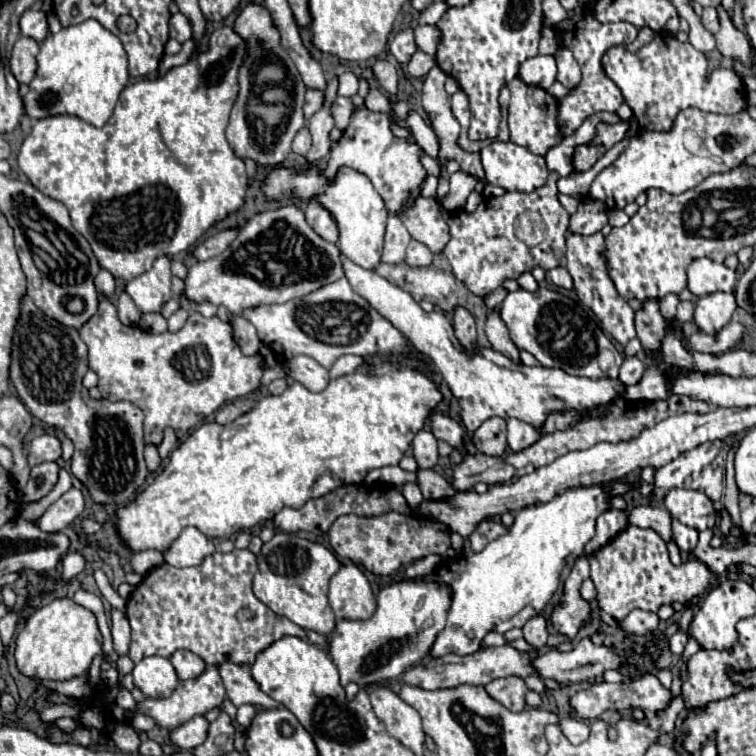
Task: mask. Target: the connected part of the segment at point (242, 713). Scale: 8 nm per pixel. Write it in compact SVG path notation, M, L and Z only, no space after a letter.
M244 704L244 706L240 706L238 708L238 724L242 726L242 728L247 729L250 726L250 722L252 722L252 718L254 718L254 714L256 714L256 708L252 706L252 704Z

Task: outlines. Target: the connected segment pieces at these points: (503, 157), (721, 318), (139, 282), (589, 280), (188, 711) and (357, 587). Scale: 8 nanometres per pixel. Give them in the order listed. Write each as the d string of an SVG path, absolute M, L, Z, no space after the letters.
M492 142L486 148L482 148L480 152L482 158L482 166L486 172L486 182L492 186L500 186L504 190L514 190L514 192L524 192L530 194L536 188L542 188L548 180L548 166L544 156L532 154L528 148L518 146L514 142Z
M714 292L706 294L696 302L694 322L706 334L716 334L724 328L736 310L736 300L732 292Z
M158 256L150 270L126 282L124 290L132 296L140 312L158 312L164 302L174 298L170 258Z
M596 232L592 236L578 236L578 234L568 234L566 240L566 260L568 260L568 272L574 278L574 288L576 294L580 298L580 302L584 302L586 306L594 306L594 314L598 316L602 330L610 332L614 340L618 340L622 346L636 338L636 330L634 330L634 310L628 306L628 302L616 292L614 282L608 278L606 272L606 260L602 258L602 250L604 250L604 234Z
M208 666L198 678L182 680L182 682L176 686L176 690L172 692L172 696L168 696L168 698L158 698L158 700L146 698L142 704L138 704L138 708L140 708L140 712L144 712L144 714L148 714L150 718L154 718L154 722L156 722L158 726L172 730L172 728L180 726L180 724L188 722L188 720L194 718L194 716L202 716L202 714L206 714L206 712L212 710L212 708L220 708L224 700L226 700L226 688L224 688L224 684L222 684L220 672L218 672L216 666Z
M346 564L332 576L328 600L338 618L366 620L376 610L370 582L356 564Z

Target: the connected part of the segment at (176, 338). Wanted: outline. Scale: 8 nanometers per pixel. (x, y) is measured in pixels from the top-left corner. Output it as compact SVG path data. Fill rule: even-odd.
M102 298L100 308L80 328L80 336L88 346L88 360L90 368L98 374L98 390L106 400L130 400L144 412L144 442L160 446L164 438L164 430L172 428L178 438L184 438L190 428L204 422L206 416L214 414L224 402L242 398L252 394L262 386L264 374L264 358L260 354L244 356L240 346L234 342L230 324L222 322L220 318L204 318L200 312L192 312L178 332L162 332L150 334L137 326L124 326L118 320L116 308L110 300Z

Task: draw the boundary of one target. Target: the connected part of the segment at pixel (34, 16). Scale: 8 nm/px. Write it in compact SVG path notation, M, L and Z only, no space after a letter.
M26 10L20 18L20 32L22 36L34 38L36 42L42 42L48 34L48 24L46 24L46 14L42 10Z

